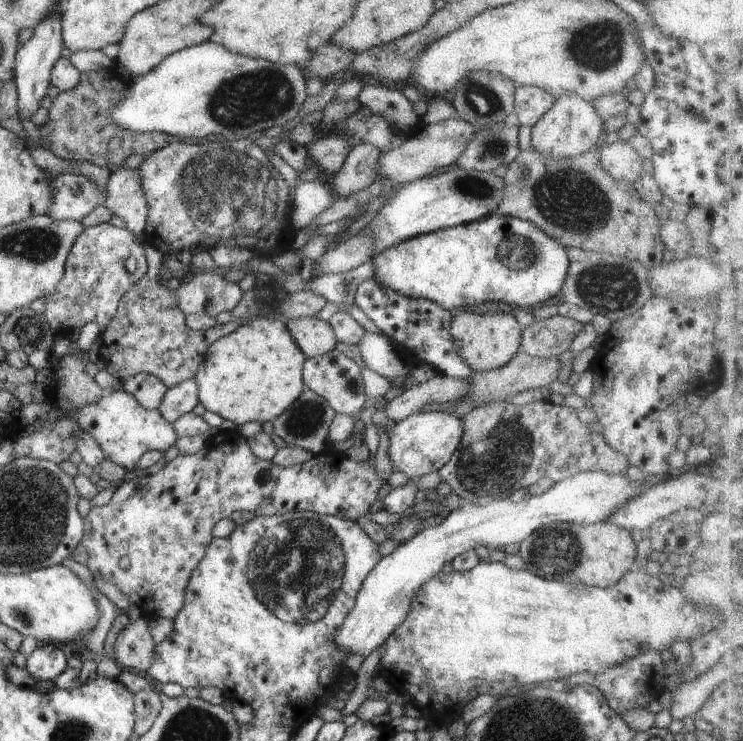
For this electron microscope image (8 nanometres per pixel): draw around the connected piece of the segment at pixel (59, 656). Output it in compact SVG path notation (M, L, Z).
M51 644L37 646L26 656L27 672L39 681L53 680L66 669L65 654Z

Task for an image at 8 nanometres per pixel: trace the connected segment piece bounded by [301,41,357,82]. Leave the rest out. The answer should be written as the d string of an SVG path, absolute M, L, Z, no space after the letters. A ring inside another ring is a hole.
M329 41L315 50L313 58L301 69L302 74L304 78L321 78L327 82L335 74L342 75L355 54L357 54L355 50L337 48Z

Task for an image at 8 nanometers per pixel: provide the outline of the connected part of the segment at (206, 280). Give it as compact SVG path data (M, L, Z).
M212 269L203 273L194 270L187 275L173 290L177 308L184 315L216 317L223 311L231 311L244 293L237 282L225 280Z

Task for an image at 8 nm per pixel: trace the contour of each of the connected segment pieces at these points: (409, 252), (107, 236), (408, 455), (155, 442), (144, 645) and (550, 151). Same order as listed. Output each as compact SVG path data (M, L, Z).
M487 215L464 225L447 227L419 234L387 246L387 250L373 255L371 266L375 268L373 280L387 290L393 290L407 298L422 298L435 302L448 311L462 306L471 306L493 300L516 307L538 307L557 300L559 288L565 282L569 258L564 246L549 238L535 224L515 217Z
M110 223L84 228L68 250L63 276L55 292L44 298L42 314L49 328L58 337L68 335L73 328L81 328L87 322L106 327L115 314L119 298L145 274L147 267L142 243L129 230Z
M446 411L419 412L397 421L388 433L387 456L392 470L403 472L410 479L422 478L430 472L437 472L455 452L463 436L461 420Z
M119 390L106 392L95 402L80 407L75 414L71 414L71 420L97 442L104 458L127 471L138 468L137 461L144 452L164 453L178 437L171 423L163 420L157 409L147 410L139 406L131 394Z
M140 615L123 626L112 645L113 662L122 668L145 672L153 662L155 644L149 634L148 621Z
M567 94L554 99L551 108L544 112L530 128L531 150L551 158L573 158L593 146L603 137L602 120L595 114L591 101L579 98L577 94Z

